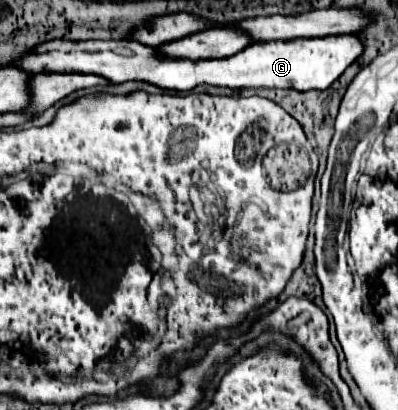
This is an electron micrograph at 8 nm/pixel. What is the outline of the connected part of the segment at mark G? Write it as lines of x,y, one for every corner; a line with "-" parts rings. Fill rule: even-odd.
338,34
338,36
322,36
322,38
292,38
292,40
278,40
278,42
256,42
244,48
240,54
222,60
182,60
182,58
166,58
158,54
152,46
142,46
136,40
86,40
86,42
68,42
68,40
52,40
44,42
34,48
32,54
26,54
22,60
16,62
18,68
26,70
28,74
38,72
78,72
78,74
98,74
108,78
110,82
146,82
164,90
194,90
196,86
222,86
222,88
294,88
298,92
308,90
326,90
340,74
362,56
364,44
354,34

